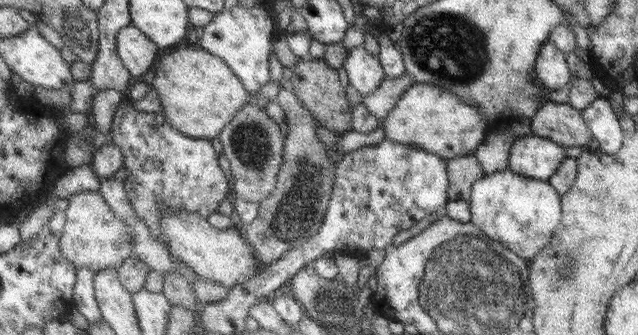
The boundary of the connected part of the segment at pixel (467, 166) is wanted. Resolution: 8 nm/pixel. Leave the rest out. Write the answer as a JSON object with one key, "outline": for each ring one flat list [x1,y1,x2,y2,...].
{"outline":[[472,154,459,156,446,161,447,199,469,204,471,185,483,177,482,169]]}

